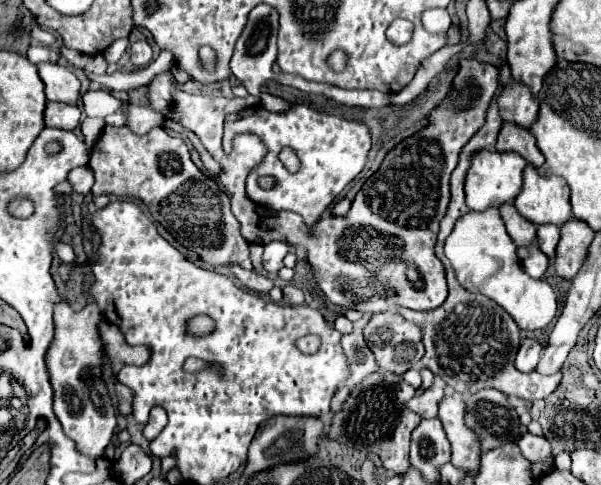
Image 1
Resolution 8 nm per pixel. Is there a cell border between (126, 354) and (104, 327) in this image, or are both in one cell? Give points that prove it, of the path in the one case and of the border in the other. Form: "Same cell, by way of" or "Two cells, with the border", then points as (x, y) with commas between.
Same cell, by way of (116, 342)

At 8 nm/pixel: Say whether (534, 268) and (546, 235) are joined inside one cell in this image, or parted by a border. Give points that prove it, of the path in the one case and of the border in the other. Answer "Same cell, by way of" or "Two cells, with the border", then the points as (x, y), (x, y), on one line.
Two cells, with the border (535, 242), (538, 243), (539, 248), (551, 260)

